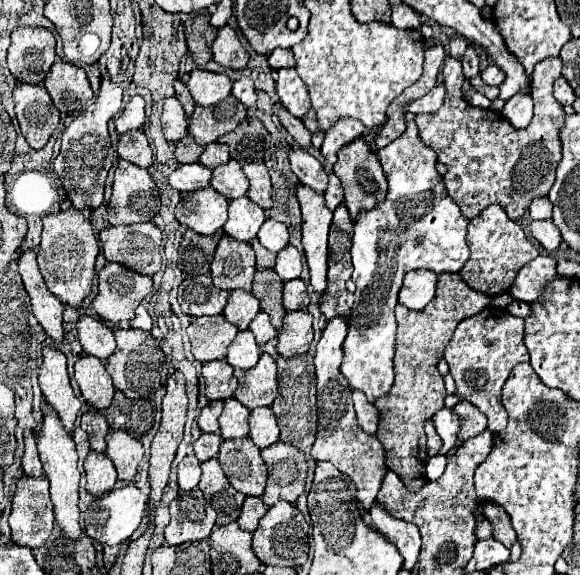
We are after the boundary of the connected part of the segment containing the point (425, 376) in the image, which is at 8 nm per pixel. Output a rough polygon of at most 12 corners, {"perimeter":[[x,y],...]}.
{"perimeter":[[439,274],[423,310],[395,308],[395,384],[375,402],[387,468],[427,484],[423,422],[447,396],[439,358],[489,306]]}

